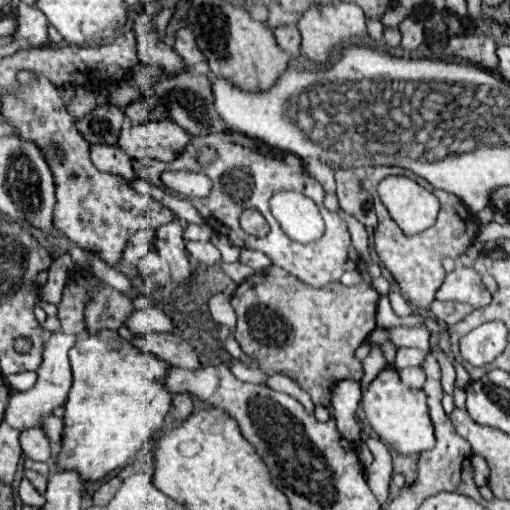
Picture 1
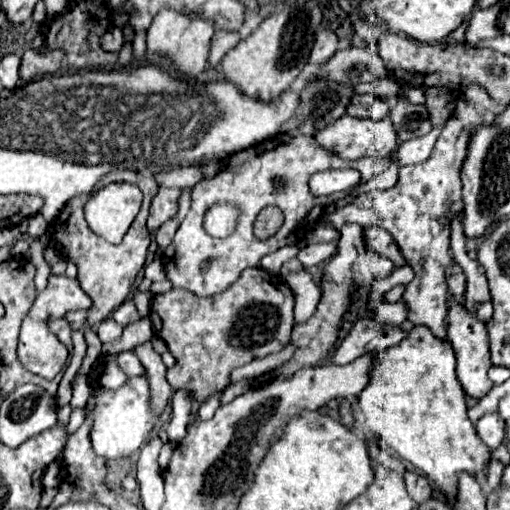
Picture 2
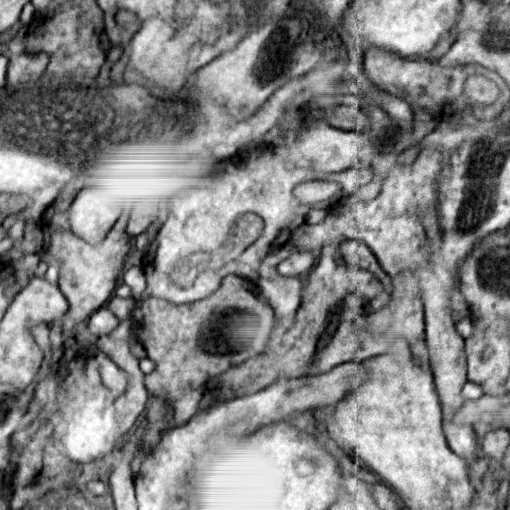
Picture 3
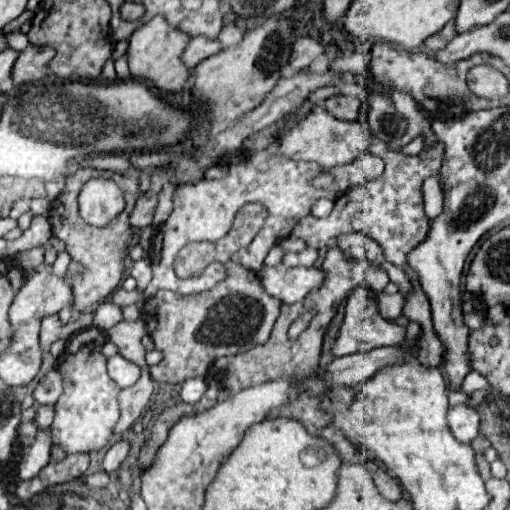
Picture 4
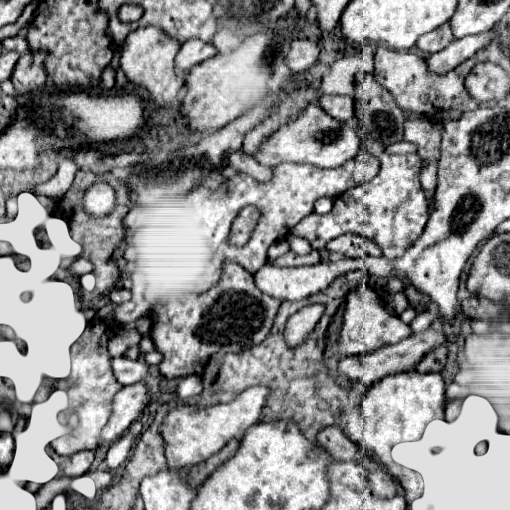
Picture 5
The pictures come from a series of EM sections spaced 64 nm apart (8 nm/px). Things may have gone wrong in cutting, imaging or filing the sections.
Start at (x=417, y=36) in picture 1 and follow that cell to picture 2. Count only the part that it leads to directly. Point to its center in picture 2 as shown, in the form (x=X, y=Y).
(x=113, y=40)

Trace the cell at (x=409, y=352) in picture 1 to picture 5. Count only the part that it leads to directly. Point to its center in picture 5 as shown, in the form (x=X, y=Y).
(x=130, y=373)

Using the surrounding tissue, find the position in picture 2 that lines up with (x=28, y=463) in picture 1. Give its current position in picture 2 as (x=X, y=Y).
(x=501, y=456)

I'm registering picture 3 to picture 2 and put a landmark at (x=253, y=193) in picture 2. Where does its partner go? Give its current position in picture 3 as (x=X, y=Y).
(x=235, y=201)

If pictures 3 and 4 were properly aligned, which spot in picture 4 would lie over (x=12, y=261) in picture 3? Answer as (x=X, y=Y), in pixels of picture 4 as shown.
(x=18, y=253)

